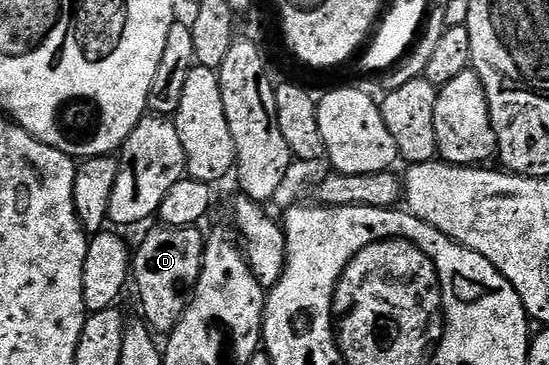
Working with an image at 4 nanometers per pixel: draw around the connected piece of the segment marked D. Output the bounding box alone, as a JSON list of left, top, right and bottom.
[130,224,205,335]

